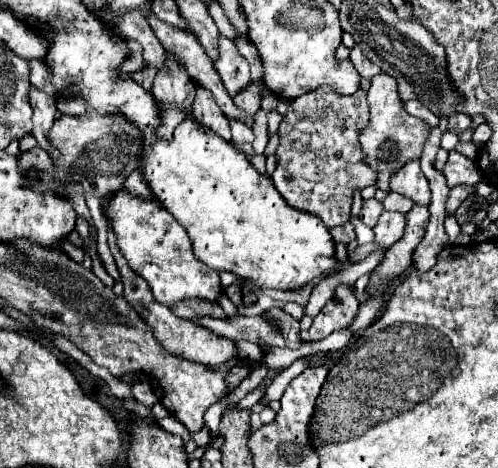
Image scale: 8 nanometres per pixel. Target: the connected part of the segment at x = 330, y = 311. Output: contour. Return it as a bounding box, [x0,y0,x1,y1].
[302,285,358,341]

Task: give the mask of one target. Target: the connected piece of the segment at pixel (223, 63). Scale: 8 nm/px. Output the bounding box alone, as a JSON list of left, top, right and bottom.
[214,35,252,95]

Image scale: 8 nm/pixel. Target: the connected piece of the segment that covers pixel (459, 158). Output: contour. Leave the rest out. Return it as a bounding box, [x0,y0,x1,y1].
[444,149,482,187]

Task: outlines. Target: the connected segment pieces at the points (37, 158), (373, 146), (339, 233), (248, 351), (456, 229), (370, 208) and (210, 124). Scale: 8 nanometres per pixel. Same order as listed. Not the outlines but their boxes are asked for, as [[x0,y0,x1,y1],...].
[[19,147,54,172],[360,73,430,191],[330,223,356,243],[236,341,264,361],[446,215,470,245],[360,199,384,227],[192,87,232,141]]

